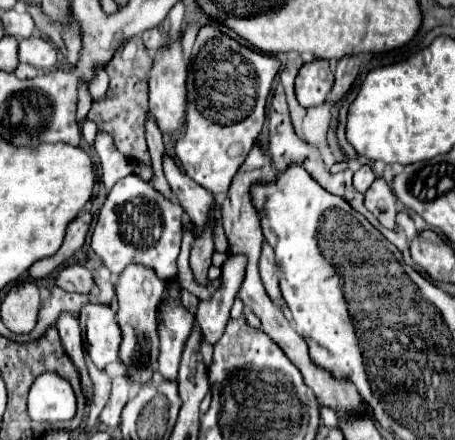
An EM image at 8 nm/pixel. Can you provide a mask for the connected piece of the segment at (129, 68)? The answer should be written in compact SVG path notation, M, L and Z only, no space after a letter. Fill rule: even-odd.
M133 37L129 41L125 41L113 55L113 59L107 63L105 71L109 75L109 89L107 95L101 101L95 101L89 109L87 119L97 123L99 131L107 131L113 139L117 149L127 155L129 159L139 159L141 163L151 165L151 157L149 157L149 149L147 149L147 141L145 141L145 117L147 117L147 77L149 77L149 67L151 67L151 57L145 51L145 45L141 41L141 37Z

